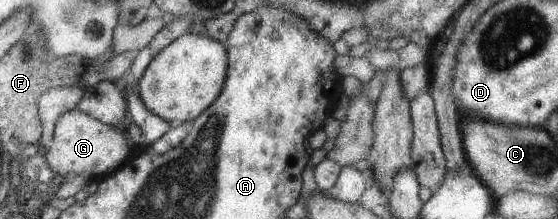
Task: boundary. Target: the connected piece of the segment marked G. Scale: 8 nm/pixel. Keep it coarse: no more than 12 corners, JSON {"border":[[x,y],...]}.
{"border":[[74,108],[45,153],[59,175],[101,179],[129,159],[125,131]]}

